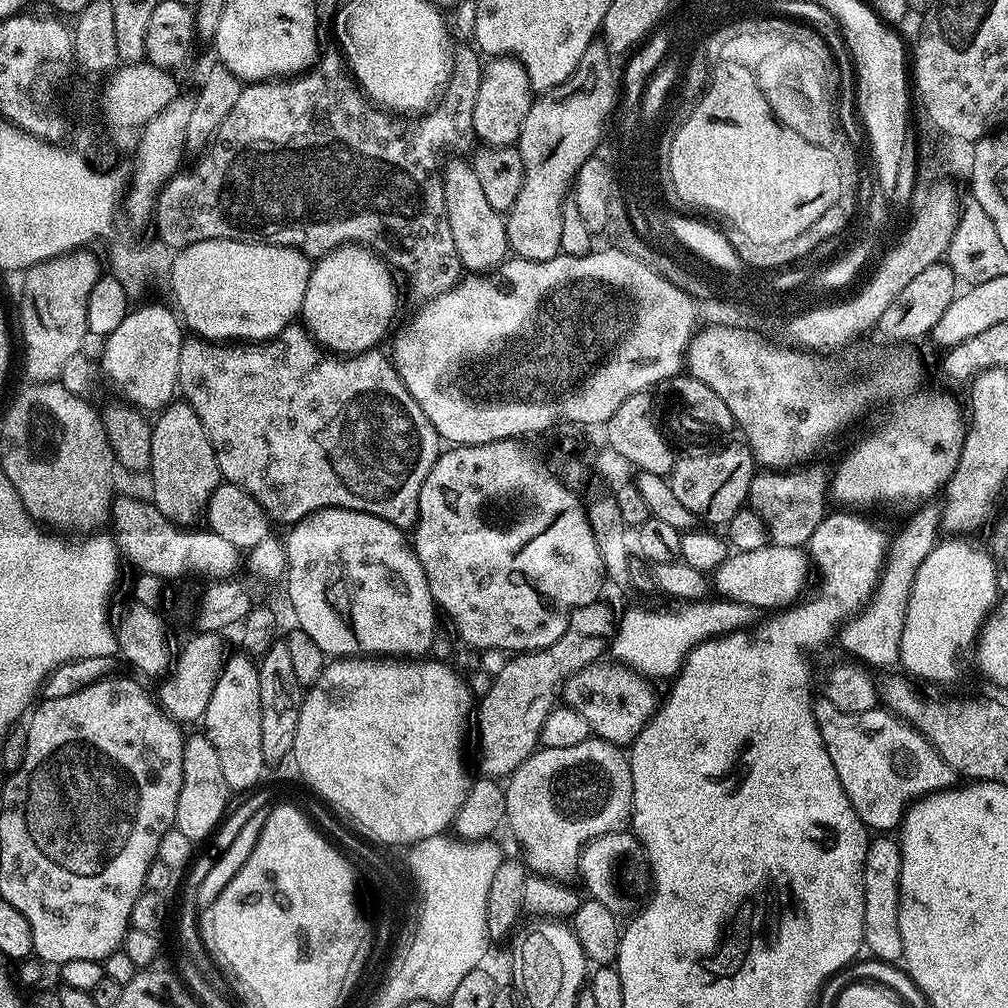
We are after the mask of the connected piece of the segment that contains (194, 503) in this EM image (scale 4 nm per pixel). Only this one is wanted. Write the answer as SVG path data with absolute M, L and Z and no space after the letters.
M173 402L155 417L150 438L151 476L150 502L181 526L191 525L199 516L201 519L214 490L222 482L214 446L198 414L187 402Z

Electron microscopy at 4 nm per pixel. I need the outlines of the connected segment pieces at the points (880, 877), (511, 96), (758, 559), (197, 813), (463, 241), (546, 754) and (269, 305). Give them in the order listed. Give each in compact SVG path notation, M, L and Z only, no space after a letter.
M888 834L873 835L868 841L864 863L864 948L871 959L883 960L885 964L896 964L904 958L902 934L898 931L901 878L899 839Z
M511 58L489 59L483 65L481 86L475 99L474 130L477 141L489 149L515 145L520 138L522 122L526 122L526 114L532 109L533 99L528 75L518 61Z
M766 542L758 550L733 551L711 573L710 584L717 597L761 610L779 610L799 597L796 595L803 590L808 572L810 576L810 560L804 548Z
M203 734L189 735L182 750L182 790L178 794L174 827L182 830L182 834L186 834L186 838L193 842L204 839L207 841L229 811L228 795L230 789L225 775L222 774L222 765L218 758L218 750L214 750L214 742L210 742Z
M471 165L450 167L445 171L444 193L448 221L453 231L455 248L461 267L472 274L486 274L498 268L507 259L510 249L503 215L494 210L479 185Z
M599 738L578 742L578 746L541 747L507 777L503 790L506 802L504 819L524 851L525 865L533 873L564 878L567 872L577 871L580 851L588 841L607 832L621 831L629 823L632 815L632 761L621 745Z
M207 240L194 242L194 246L179 249L173 255L170 281L172 280L172 296L177 304L175 307L189 333L192 331L192 334L209 342L267 342L300 316L306 282L311 273L309 257L286 244Z

